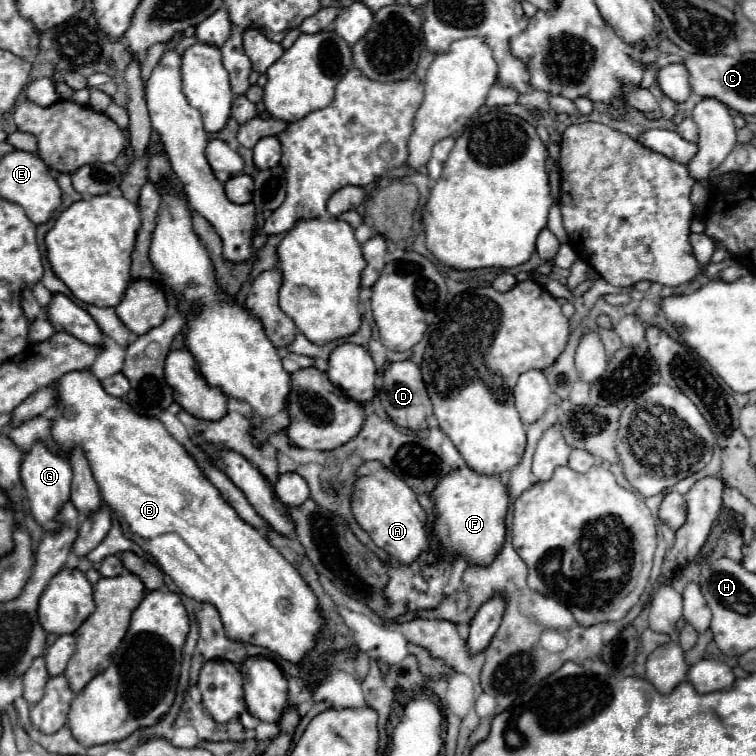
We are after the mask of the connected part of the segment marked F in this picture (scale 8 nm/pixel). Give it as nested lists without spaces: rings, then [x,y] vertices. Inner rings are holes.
[[[470,467],[446,473],[430,495],[436,507],[436,521],[432,525],[434,537],[440,543],[442,557],[462,557],[468,565],[488,567],[506,539],[506,511],[510,503],[508,483],[500,475],[478,475]]]

